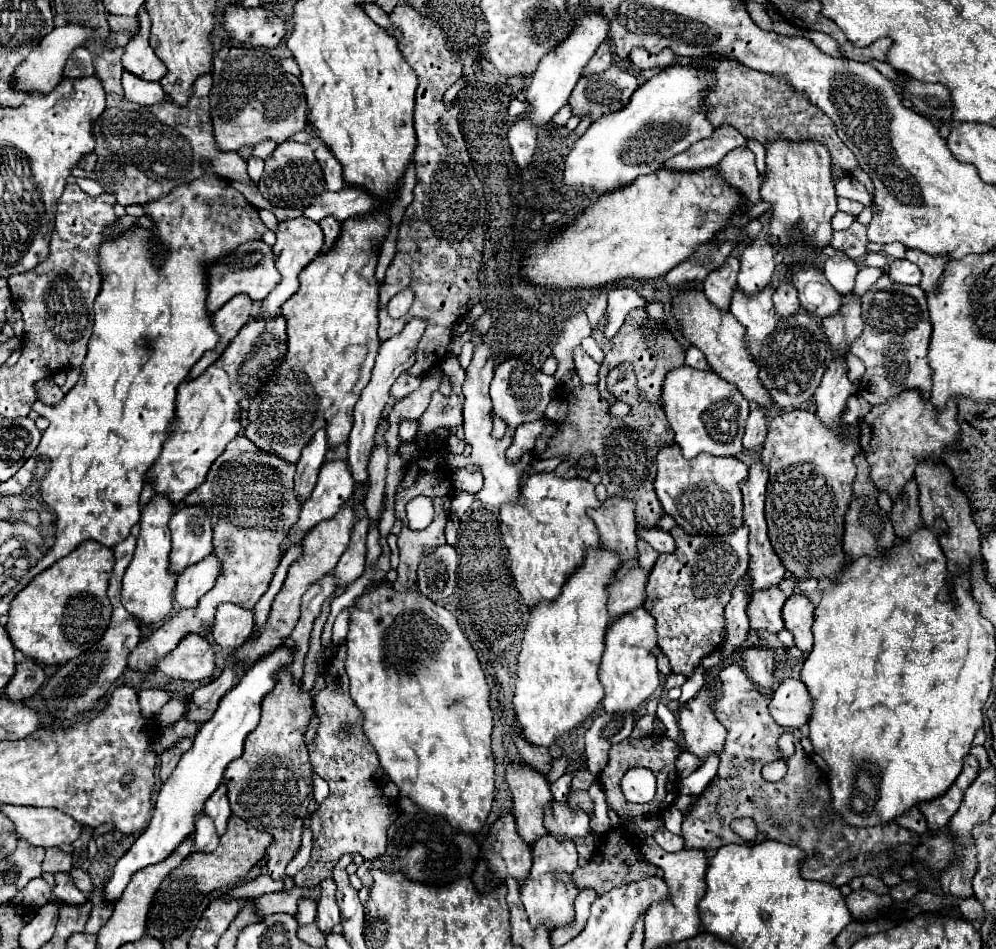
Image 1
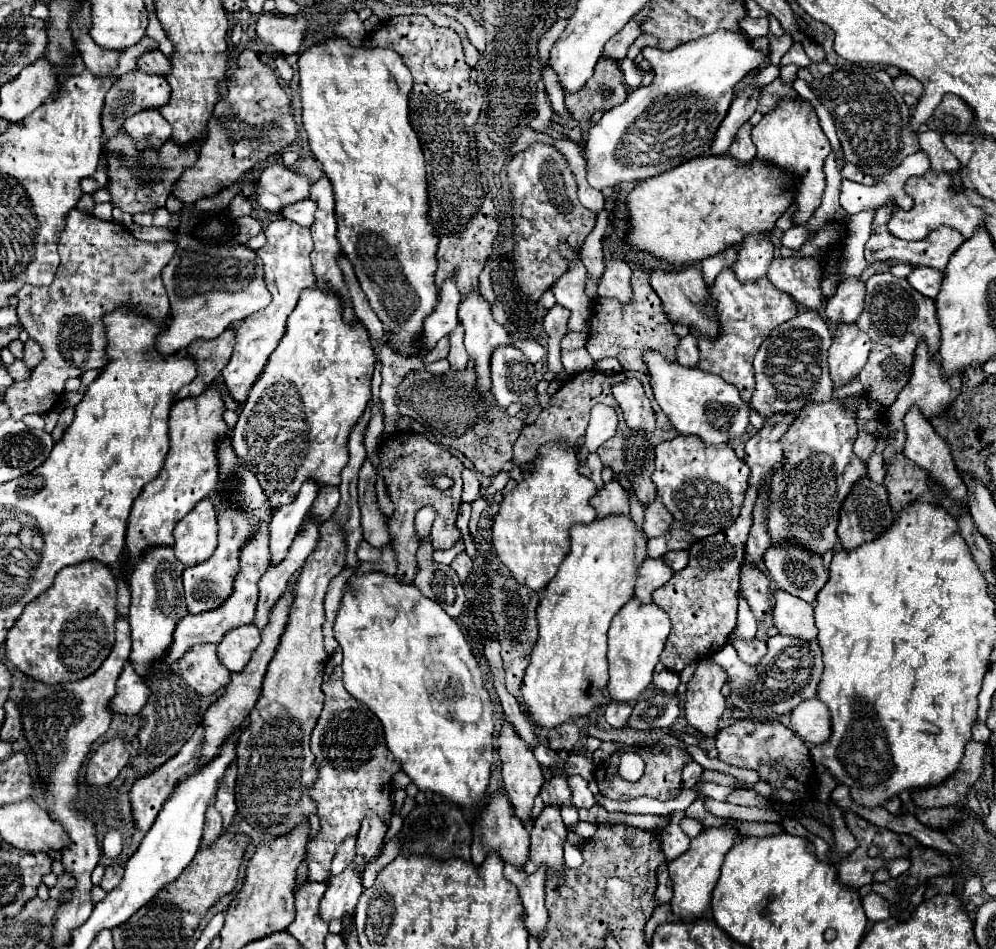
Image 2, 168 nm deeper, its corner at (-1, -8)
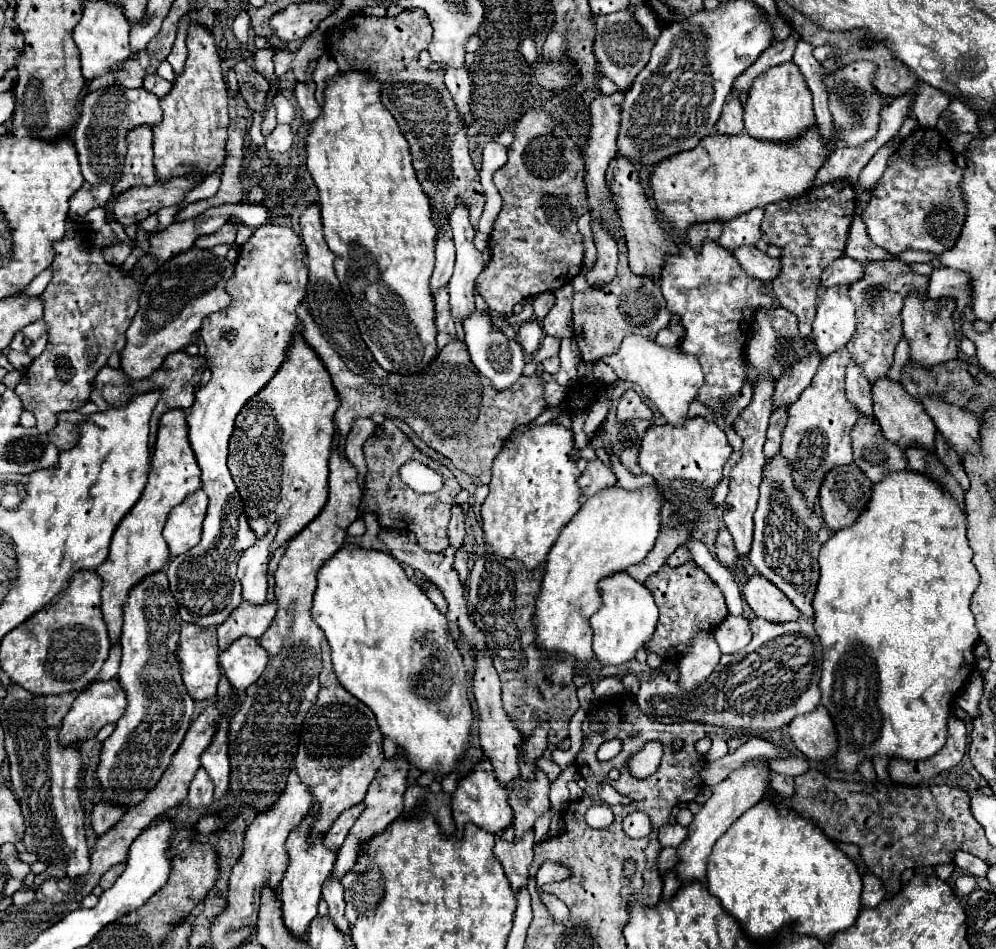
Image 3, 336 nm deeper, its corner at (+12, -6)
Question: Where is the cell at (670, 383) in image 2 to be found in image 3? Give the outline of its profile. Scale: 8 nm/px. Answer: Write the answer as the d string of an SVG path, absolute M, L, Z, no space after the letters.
M626 335L626 337L624 337L624 341L622 341L622 345L620 345L620 351L618 351L618 353L614 353L614 355L610 355L610 357L604 357L604 358L602 358L602 359L600 359L600 360L597 360L597 361L595 361L595 362L584 362L584 364L586 364L586 365L589 365L589 366L591 366L591 367L593 367L593 366L594 366L594 365L595 365L595 364L597 364L597 363L598 363L598 362L599 362L599 361L604 361L604 363L608 363L608 365L610 365L610 367L612 367L612 369L614 369L614 371L616 371L616 375L618 375L618 377L620 377L620 379L624 379L624 381L632 381L632 383L638 383L638 385L640 385L640 389L642 389L642 395L644 395L644 397L646 397L646 399L648 399L648 401L650 401L650 403L654 403L654 407L656 407L656 409L658 409L658 411L660 411L660 413L662 413L662 415L664 415L664 419L666 419L666 423L668 423L668 425L676 425L676 427L682 427L682 423L684 423L684 421L686 421L686 419L688 419L688 411L690 411L690 405L692 405L692 403L694 403L694 401L696 401L696 395L698 395L698 389L700 389L700 387L702 387L702 383L704 383L704 373L702 373L702 367L700 367L700 363L698 363L698 359L694 359L694 357L692 357L692 355L684 355L684 353L680 353L680 351L678 351L678 347L672 347L672 349L668 349L668 347L660 347L660 345L656 345L656 343L654 343L654 341L650 341L650 339L644 339L644 337L640 337L640 335Z

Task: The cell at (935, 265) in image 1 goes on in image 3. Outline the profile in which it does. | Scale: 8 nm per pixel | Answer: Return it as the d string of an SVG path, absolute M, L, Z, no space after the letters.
M936 129L914 131L888 159L888 169L876 183L872 199L864 209L862 221L870 241L890 253L912 249L940 255L948 245L956 243L966 219L958 189L960 181L962 169L954 163L946 139Z

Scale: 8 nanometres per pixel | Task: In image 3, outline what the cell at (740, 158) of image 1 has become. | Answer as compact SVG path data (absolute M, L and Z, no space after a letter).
M732 95L728 97L724 109L722 109L722 115L716 123L716 129L718 133L724 133L724 135L738 135L744 131L744 123L742 123L742 105L738 99L734 99Z

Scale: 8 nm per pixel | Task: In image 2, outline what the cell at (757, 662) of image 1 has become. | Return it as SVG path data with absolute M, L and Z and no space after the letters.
M735 635L729 637L729 643L735 647L737 655L745 661L745 663L751 663L751 665L757 665L759 659L765 655L765 649L767 649L767 643L763 639L737 639Z

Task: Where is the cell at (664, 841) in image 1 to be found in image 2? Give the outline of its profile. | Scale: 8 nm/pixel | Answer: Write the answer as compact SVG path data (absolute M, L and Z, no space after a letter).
M669 823L663 831L661 831L661 849L667 857L667 861L677 859L679 855L683 855L689 849L691 839L681 831L679 823Z

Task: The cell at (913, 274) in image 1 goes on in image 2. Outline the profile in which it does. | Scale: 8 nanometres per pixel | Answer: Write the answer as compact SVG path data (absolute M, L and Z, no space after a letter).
M915 267L915 271L907 277L907 281L925 297L935 299L939 289L941 289L941 281L943 281L945 273L933 267Z

